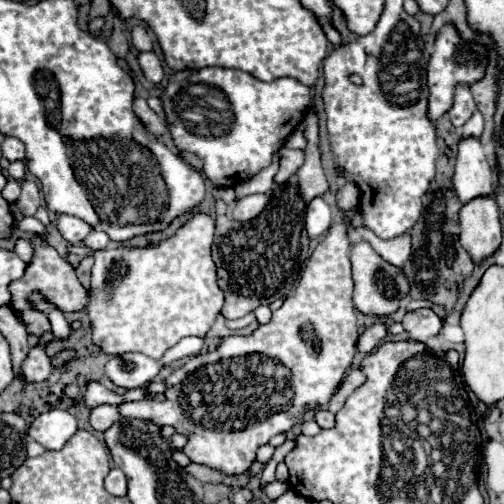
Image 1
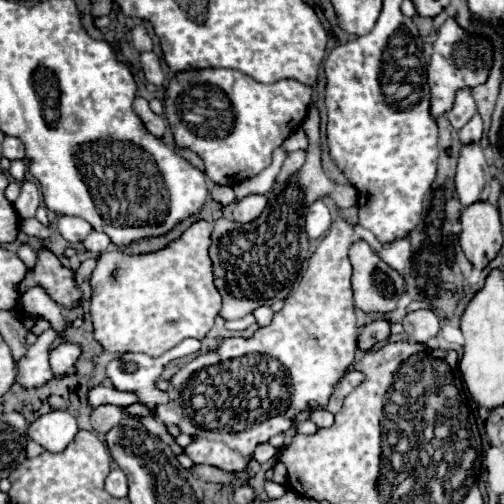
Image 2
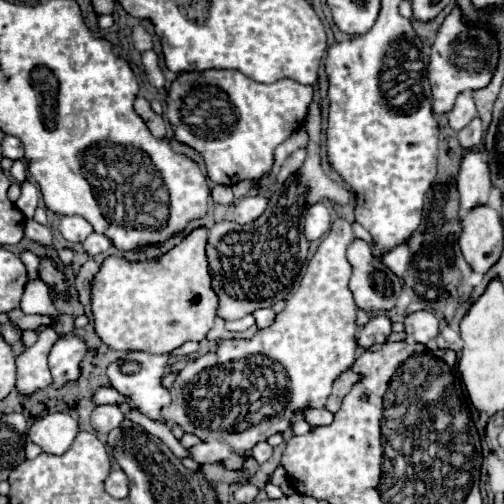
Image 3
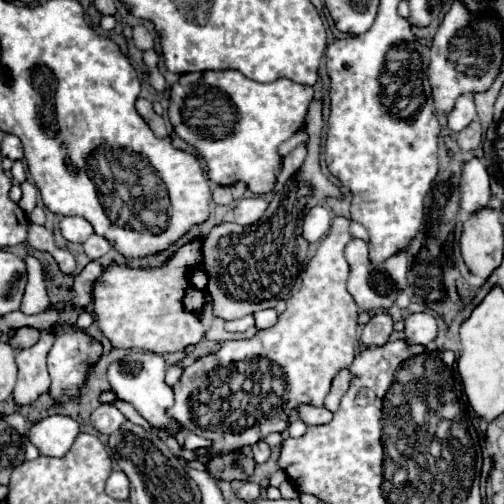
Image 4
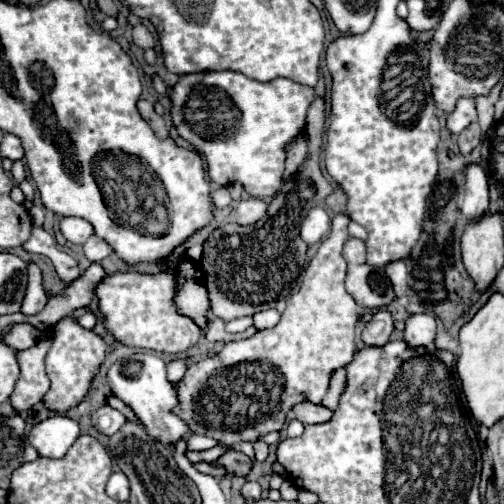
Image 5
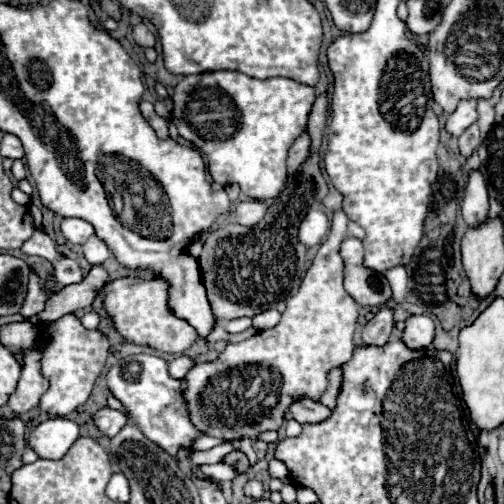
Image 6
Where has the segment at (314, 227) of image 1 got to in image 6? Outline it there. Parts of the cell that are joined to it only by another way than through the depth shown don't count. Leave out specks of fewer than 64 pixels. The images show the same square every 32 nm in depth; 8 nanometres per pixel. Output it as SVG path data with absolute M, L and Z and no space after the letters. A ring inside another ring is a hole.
M312 208L308 212L308 216L302 220L298 236L300 236L302 244L312 248L312 246L316 246L324 240L328 230L330 230L330 218L326 216L326 212L318 210L318 208Z

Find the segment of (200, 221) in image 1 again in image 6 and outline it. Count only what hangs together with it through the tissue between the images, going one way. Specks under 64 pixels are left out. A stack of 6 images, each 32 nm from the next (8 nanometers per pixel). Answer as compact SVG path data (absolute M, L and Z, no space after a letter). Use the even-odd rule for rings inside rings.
M134 276L116 278L100 288L100 296L104 298L104 310L112 322L112 328L130 344L148 346L158 352L182 354L198 340L196 328L184 318L178 318L168 306L170 284L160 276L150 280Z

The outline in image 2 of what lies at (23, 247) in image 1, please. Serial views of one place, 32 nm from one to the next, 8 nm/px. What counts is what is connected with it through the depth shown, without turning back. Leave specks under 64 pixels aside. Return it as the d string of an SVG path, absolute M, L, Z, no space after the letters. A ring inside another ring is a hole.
M20 244L18 256L20 256L20 260L22 260L28 268L32 268L32 264L36 262L36 252L30 248L30 244Z

